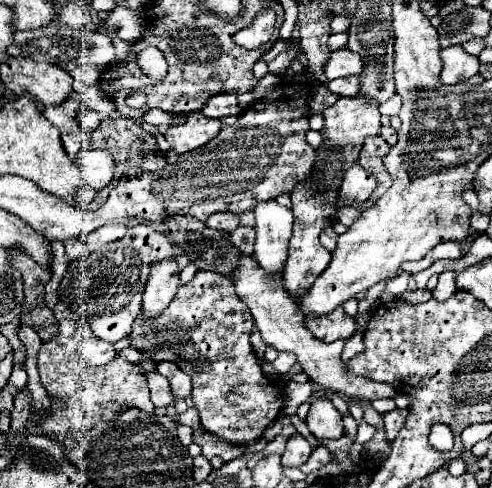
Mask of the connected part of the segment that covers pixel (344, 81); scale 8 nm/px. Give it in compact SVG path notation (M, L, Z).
M349 76L349 78L337 78L327 84L327 88L339 96L355 96L361 90L359 76Z

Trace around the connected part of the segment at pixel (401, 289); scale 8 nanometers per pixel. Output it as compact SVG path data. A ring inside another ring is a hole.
M402 272L397 277L387 281L384 292L395 293L395 296L404 293L407 290L409 278L409 274Z

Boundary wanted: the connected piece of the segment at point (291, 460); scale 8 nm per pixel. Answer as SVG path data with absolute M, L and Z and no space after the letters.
M295 434L287 442L287 448L285 448L283 456L281 456L281 466L299 468L299 466L303 466L307 462L309 454L311 454L309 442L301 434Z

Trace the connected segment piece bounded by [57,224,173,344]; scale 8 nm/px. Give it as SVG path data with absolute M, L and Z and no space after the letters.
M149 224L133 226L121 240L89 254L87 258L83 258L83 262L69 262L57 296L81 320L87 318L91 330L97 336L115 344L117 340L129 336L131 326L141 312L141 298L145 292L149 266L155 260L167 256L173 256L173 248L163 234L155 232L155 228Z

